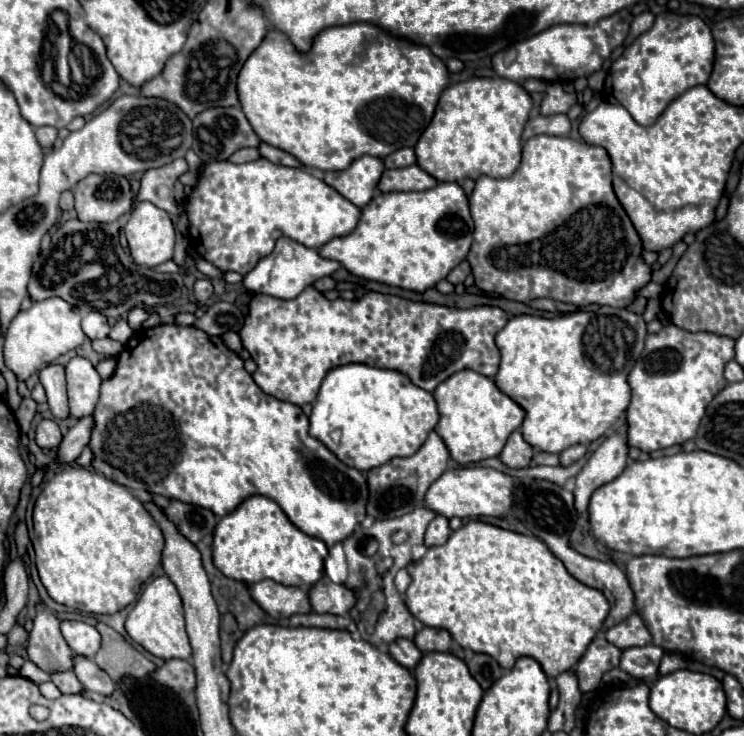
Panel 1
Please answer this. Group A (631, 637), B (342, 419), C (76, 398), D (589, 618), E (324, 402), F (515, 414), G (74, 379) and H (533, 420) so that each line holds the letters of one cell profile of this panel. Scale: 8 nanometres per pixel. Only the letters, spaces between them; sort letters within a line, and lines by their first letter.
A
B E
C G
D
F
H

